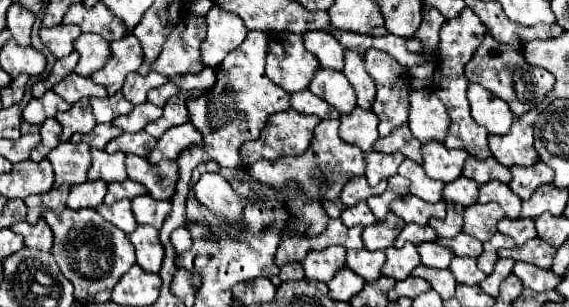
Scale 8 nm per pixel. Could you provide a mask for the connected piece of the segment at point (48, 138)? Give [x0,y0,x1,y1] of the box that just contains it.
[32,119,60,161]

